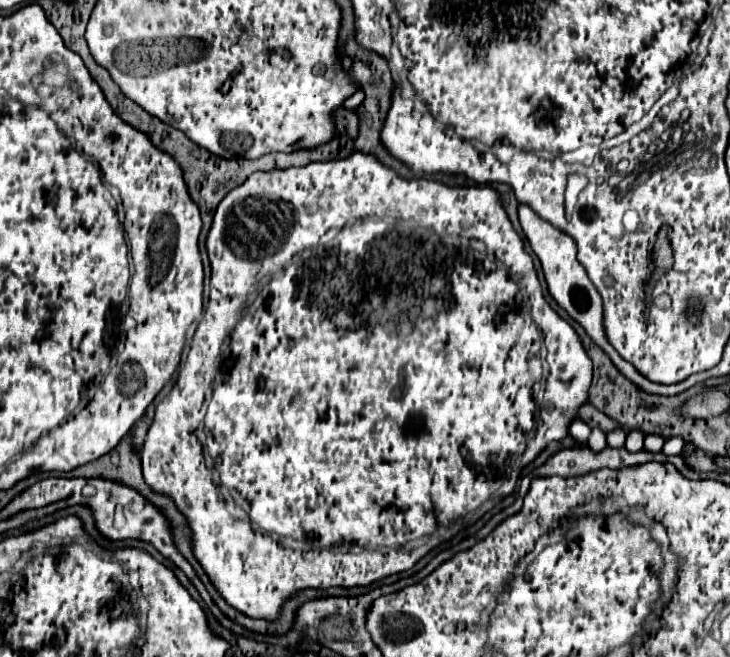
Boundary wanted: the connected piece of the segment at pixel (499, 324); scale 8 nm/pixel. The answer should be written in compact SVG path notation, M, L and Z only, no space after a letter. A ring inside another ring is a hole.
M354 152L352 156L342 160L312 162L302 168L286 168L286 170L274 168L272 172L254 172L252 176L248 176L248 180L242 186L228 192L228 196L218 204L210 232L206 236L206 250L208 250L208 258L212 266L208 308L204 310L202 320L196 328L186 364L180 368L178 382L170 392L170 398L180 398L182 404L178 404L178 410L170 410L166 404L168 400L162 400L156 406L156 416L154 416L154 422L150 424L140 458L142 458L142 474L146 484L154 492L170 496L176 508L186 516L186 522L190 528L192 554L204 568L214 588L232 608L242 610L242 614L250 618L276 622L280 618L282 604L304 588L328 590L336 586L340 588L370 586L378 580L410 570L420 558L428 554L428 546L412 550L412 554L398 550L400 546L404 548L408 542L416 542L424 536L432 536L440 526L446 526L449 541L468 524L474 524L474 521L467 520L468 514L479 508L475 513L479 519L494 508L495 504L503 498L503 493L504 498L511 494L516 488L516 481L522 469L530 462L534 462L536 456L550 442L562 442L568 436L570 424L578 418L580 406L588 404L588 386L592 384L592 360L588 358L574 328L566 320L562 320L544 300L542 286L534 270L532 258L530 254L526 254L520 236L512 228L512 222L508 220L508 214L502 208L498 192L490 186L448 186L436 180L426 180L426 178L406 180L398 176L392 168L376 160L376 156L364 154L364 152ZM452 266L468 266L468 270L452 270ZM260 280L266 280L266 284L256 292L254 300L250 302L250 294L256 290L256 284ZM542 344L546 344L550 354L546 356L546 362L550 366L550 376L546 380L542 402L538 404L538 410L536 410L536 400L538 400L536 396L540 392L538 382L542 376L542 358L540 358ZM210 388L212 388L212 396L208 404L204 398ZM203 422L206 448L212 458L212 466L218 472L220 486L228 488L236 504L244 510L250 510L250 520L254 520L254 526L258 528L264 526L260 530L268 530L268 534L238 532L238 522L228 514L226 506L220 502L218 488L212 480L212 474L208 474L208 468L204 466L202 444L194 434ZM514 454L520 454L520 456L513 459L512 469L516 470L512 470L508 477L508 470L510 470L508 460ZM274 536L280 536L280 538L288 536L300 542L308 540L312 550L302 552L302 550L280 546L274 540ZM354 546L372 548L372 550L362 550L360 554L348 552ZM374 548L388 548L388 554L382 554Z

